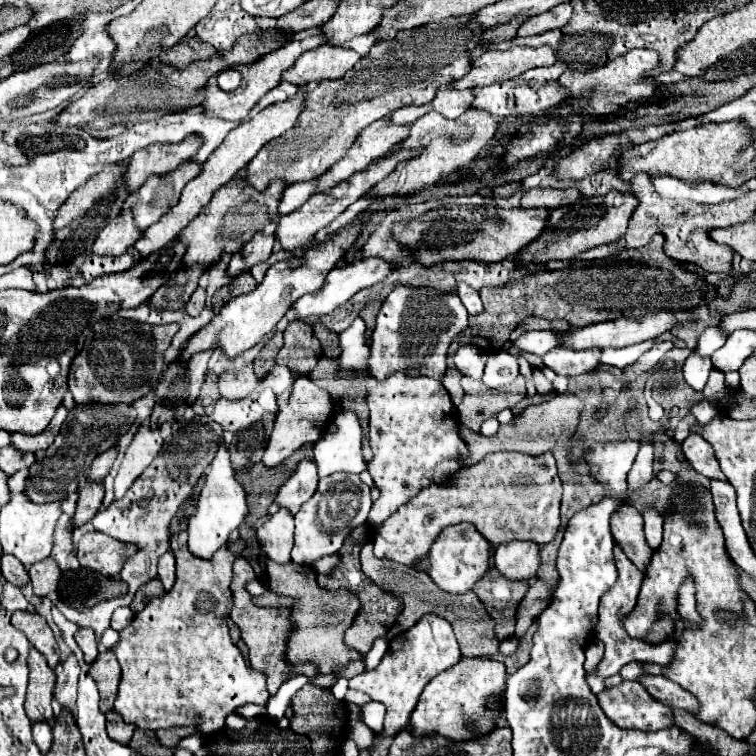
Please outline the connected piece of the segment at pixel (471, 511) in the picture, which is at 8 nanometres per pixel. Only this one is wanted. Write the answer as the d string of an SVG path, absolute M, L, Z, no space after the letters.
M515 451L489 453L483 461L455 475L447 485L433 483L401 505L381 527L375 529L375 557L413 567L415 561L427 557L443 527L461 521L477 525L477 531L493 547L511 539L529 539L545 545L559 529L561 493L563 489L551 453L539 457Z

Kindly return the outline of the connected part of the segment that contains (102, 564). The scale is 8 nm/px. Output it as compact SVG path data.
M101 531L85 533L77 545L79 563L87 569L99 571L105 577L119 575L125 561L135 553L135 545L117 541Z

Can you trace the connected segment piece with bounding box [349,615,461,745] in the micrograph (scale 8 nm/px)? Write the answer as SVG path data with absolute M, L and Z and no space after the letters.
M425 615L411 629L407 629L391 639L387 653L383 655L381 663L373 671L363 671L361 675L355 675L353 679L349 679L351 689L363 691L373 701L379 701L387 707L383 731L375 733L373 745L377 745L381 739L395 737L395 733L407 729L411 713L413 713L425 685L439 673L443 673L445 669L453 667L459 659L461 659L461 651L455 641L451 625L443 617Z

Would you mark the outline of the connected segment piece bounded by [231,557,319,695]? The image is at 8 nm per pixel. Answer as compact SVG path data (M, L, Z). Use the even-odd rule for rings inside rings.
M237 557L235 565L233 565L233 581L231 581L231 591L233 591L233 609L231 609L231 619L237 623L237 627L241 629L241 639L247 643L249 647L249 663L253 669L263 671L267 675L267 689L271 695L277 693L277 689L281 687L283 681L287 681L289 675L307 675L307 677L315 677L319 671L313 663L305 663L299 667L291 667L285 663L283 659L283 651L285 651L285 637L287 631L291 627L289 621L289 613L283 607L277 609L269 609L269 607L257 607L253 603L253 595L247 591L247 583L255 581L255 571L249 565L249 561L245 557Z

